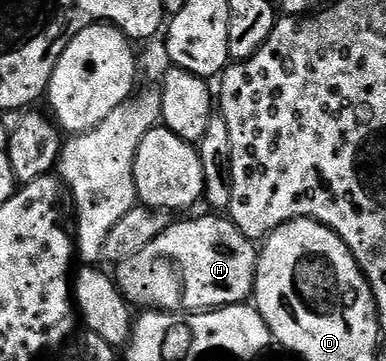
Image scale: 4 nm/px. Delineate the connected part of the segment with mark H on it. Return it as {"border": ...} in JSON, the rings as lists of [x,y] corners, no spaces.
{"border":[[[208,213],[212,215],[200,215],[197,219],[184,219],[181,223],[172,221],[169,226],[160,235],[154,237],[148,245],[140,253],[134,254],[128,260],[122,260],[114,271],[114,282],[120,288],[121,295],[128,300],[133,308],[139,309],[155,309],[158,311],[174,311],[177,313],[199,313],[201,311],[211,311],[222,307],[235,307],[237,305],[244,305],[253,298],[254,288],[256,285],[256,256],[258,254],[258,247],[253,240],[247,239],[246,236],[240,232],[231,219],[221,217],[219,214]]]}

